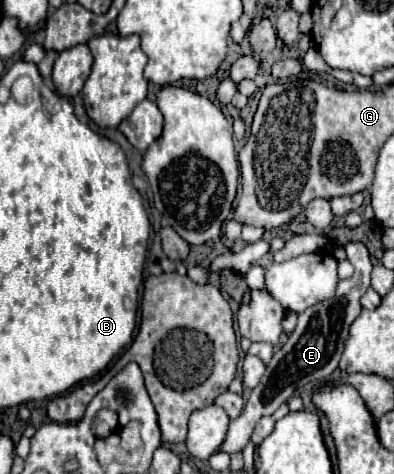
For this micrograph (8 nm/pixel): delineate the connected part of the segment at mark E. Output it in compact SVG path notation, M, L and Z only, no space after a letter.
M349 242L345 246L345 252L347 252L347 260L355 266L353 276L345 278L345 280L339 280L333 298L327 298L327 300L323 300L323 302L319 302L319 304L315 304L315 306L311 306L311 308L307 308L305 312L299 314L299 320L297 320L297 326L295 326L293 334L273 354L259 386L251 392L243 412L239 414L239 418L231 420L227 438L221 444L223 452L229 452L229 454L241 452L247 446L247 442L251 438L251 432L253 432L255 424L259 422L259 418L273 414L283 402L287 402L289 396L293 396L293 392L297 390L299 382L317 384L319 380L327 380L337 370L337 364L339 364L341 354L345 350L345 342L349 338L351 322L363 310L359 298L367 292L369 276L371 276L369 252L361 242Z

